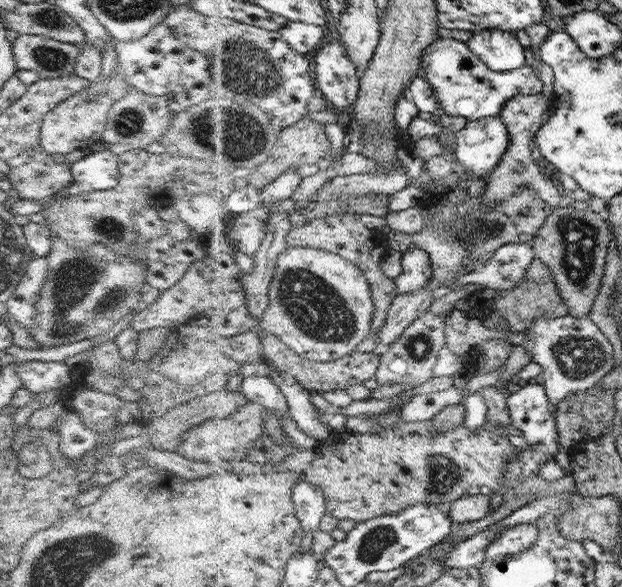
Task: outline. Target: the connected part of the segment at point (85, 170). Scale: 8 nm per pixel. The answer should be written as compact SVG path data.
M107 149L99 152L91 152L70 165L73 174L72 184L66 189L62 189L56 195L53 195L50 199L57 196L67 197L68 195L77 195L81 191L95 191L95 189L111 189L119 183L120 173L117 168L118 154Z

